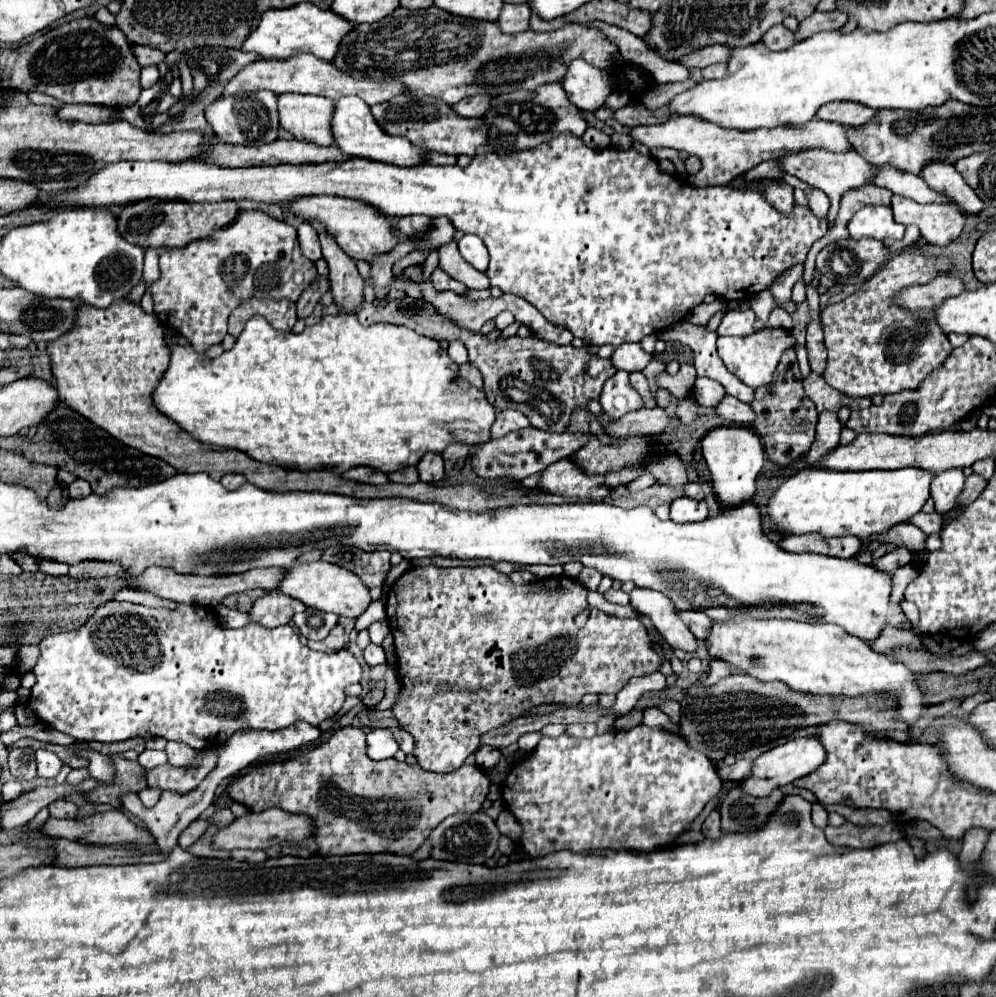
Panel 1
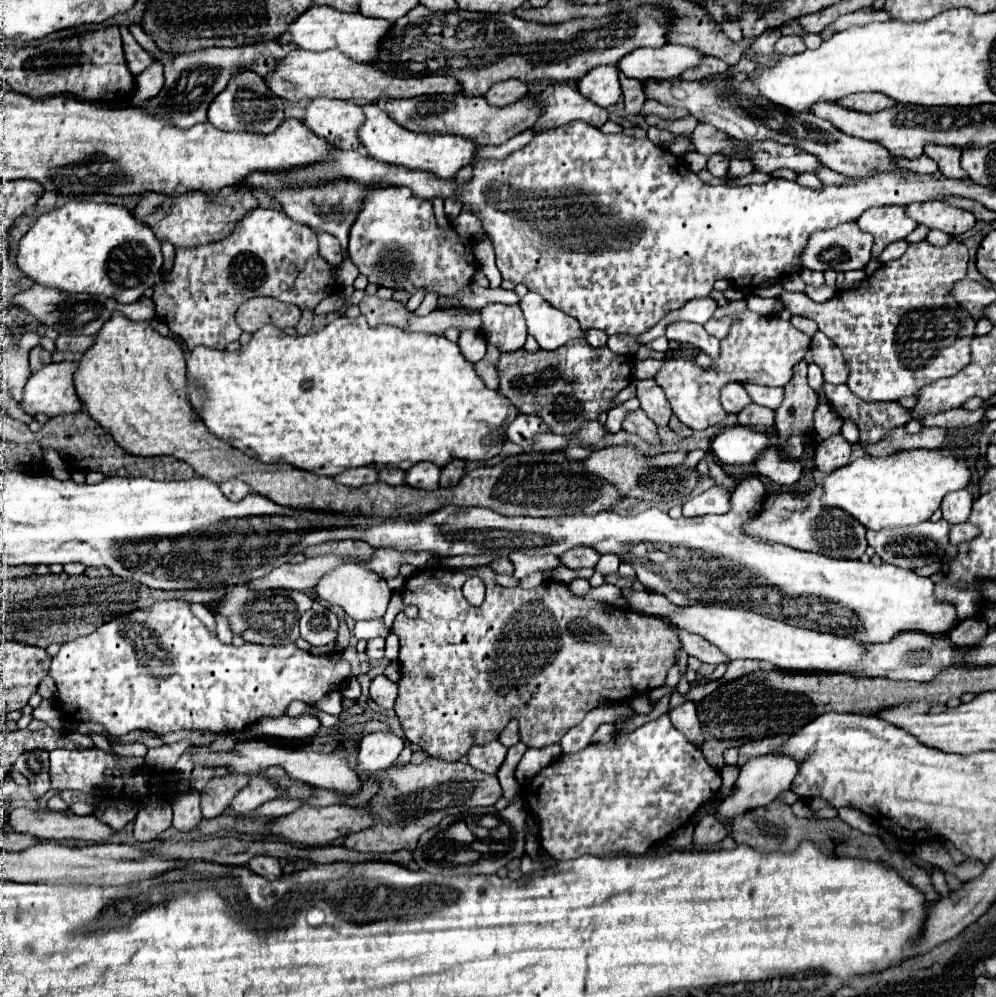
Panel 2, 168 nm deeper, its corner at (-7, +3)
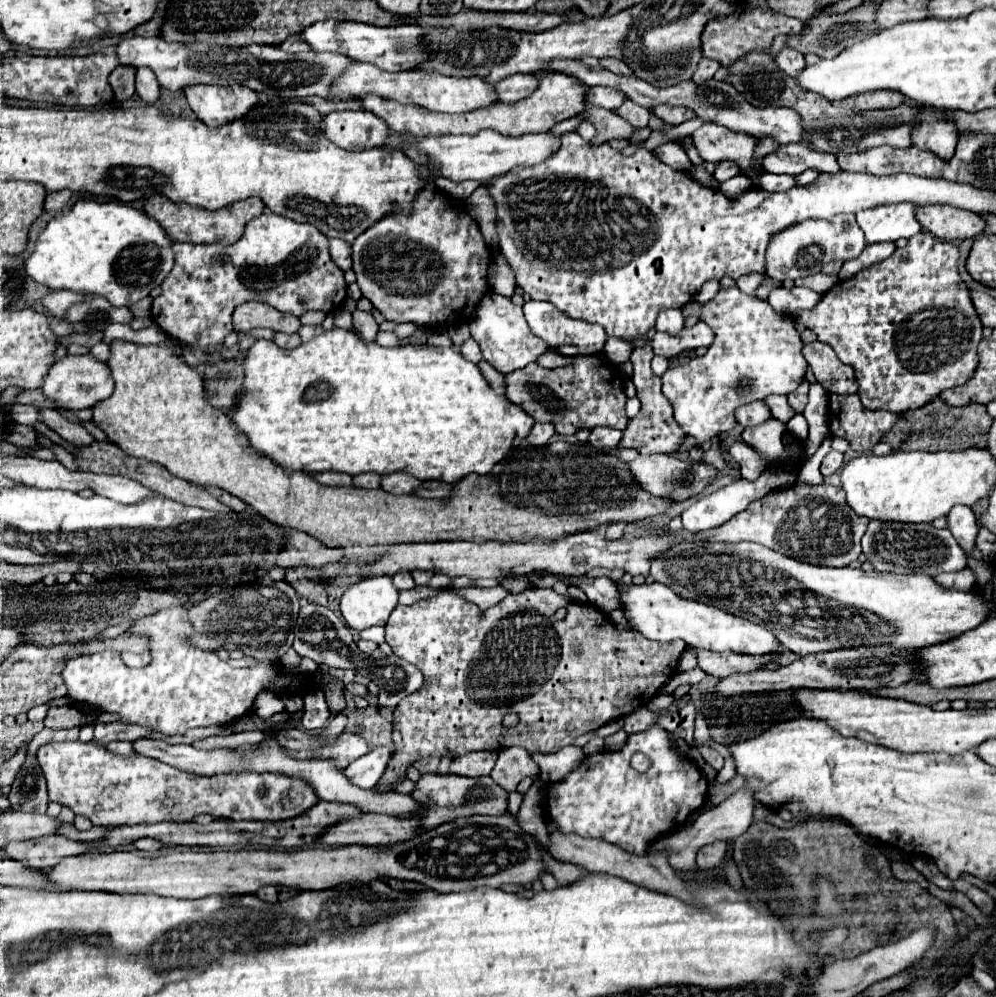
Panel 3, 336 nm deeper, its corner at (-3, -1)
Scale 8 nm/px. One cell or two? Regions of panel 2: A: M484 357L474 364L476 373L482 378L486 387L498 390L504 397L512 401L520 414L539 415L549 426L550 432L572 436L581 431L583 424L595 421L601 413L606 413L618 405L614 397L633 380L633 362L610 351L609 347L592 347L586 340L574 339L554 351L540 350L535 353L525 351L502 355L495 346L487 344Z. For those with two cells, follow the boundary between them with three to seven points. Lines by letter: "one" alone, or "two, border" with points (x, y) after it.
A: two, border (501, 354), (496, 364), (499, 377), (498, 389)

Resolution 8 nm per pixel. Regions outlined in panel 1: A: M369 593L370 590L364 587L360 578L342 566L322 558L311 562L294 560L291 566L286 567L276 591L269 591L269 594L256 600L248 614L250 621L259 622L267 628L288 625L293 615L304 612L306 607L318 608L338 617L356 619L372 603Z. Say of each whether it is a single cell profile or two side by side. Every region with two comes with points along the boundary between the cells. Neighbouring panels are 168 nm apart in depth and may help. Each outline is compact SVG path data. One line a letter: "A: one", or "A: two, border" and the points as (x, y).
A: two, border (276, 591), (281, 591), (290, 597), (295, 597), (305, 607)

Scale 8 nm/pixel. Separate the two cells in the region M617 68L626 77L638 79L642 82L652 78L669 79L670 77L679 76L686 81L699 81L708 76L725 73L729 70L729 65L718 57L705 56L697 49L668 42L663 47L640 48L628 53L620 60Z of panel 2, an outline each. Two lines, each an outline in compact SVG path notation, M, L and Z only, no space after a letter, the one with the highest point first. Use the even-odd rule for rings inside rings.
M668 42L663 47L640 48L628 53L620 60L617 68L626 77L638 79L638 81L642 82L652 78L669 79L670 77L679 77L686 69L691 69L691 67L698 65L703 56L697 49Z
M704 55L698 65L691 67L691 69L686 69L681 78L686 81L699 81L708 76L725 73L727 70L729 70L729 65L723 59Z

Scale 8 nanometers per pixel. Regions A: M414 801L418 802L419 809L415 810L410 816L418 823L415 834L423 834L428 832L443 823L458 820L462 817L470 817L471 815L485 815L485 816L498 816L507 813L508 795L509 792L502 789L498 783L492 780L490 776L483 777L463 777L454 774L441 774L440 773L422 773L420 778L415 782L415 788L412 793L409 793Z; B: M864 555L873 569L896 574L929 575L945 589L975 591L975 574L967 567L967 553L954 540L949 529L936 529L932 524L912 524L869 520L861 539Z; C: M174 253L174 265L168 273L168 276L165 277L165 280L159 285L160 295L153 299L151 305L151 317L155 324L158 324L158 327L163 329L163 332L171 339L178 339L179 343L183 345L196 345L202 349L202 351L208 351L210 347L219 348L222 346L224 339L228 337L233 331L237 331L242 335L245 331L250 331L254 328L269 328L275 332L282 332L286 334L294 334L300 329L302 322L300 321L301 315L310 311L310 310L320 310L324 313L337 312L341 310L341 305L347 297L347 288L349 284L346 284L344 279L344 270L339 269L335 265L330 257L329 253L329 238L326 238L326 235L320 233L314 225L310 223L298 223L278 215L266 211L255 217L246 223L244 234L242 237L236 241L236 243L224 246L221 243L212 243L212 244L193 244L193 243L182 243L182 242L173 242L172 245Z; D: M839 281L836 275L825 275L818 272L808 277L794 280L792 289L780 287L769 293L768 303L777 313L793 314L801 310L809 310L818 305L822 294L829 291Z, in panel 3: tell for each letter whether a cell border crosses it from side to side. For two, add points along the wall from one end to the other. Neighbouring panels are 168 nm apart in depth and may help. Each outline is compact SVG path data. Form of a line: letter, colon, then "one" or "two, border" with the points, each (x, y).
A: one
B: two, border (966, 566), (960, 570), (940, 572), (935, 577)
C: two, border (298, 318), (266, 302), (249, 300), (242, 302), (233, 311), (234, 330)
D: two, border (795, 286), (806, 286), (821, 294)

